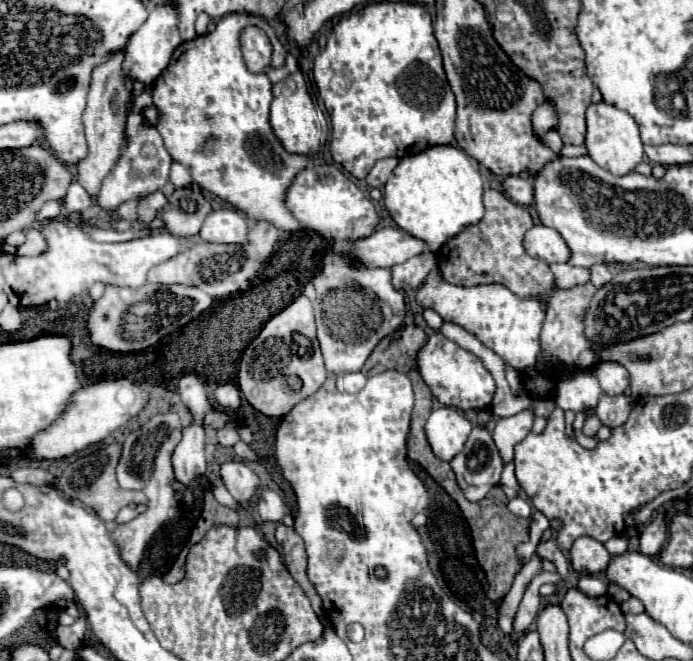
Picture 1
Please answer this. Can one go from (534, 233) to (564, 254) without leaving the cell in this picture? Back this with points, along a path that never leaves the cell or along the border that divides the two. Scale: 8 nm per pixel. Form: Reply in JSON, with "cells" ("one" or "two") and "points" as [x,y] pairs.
{"cells":"one","points":[[560,250]]}

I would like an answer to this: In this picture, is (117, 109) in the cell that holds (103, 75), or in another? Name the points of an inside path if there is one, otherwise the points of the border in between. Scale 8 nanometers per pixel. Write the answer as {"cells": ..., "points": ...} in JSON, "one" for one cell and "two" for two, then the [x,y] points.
{"cells":"one","points":[[111,72],[121,97]]}

